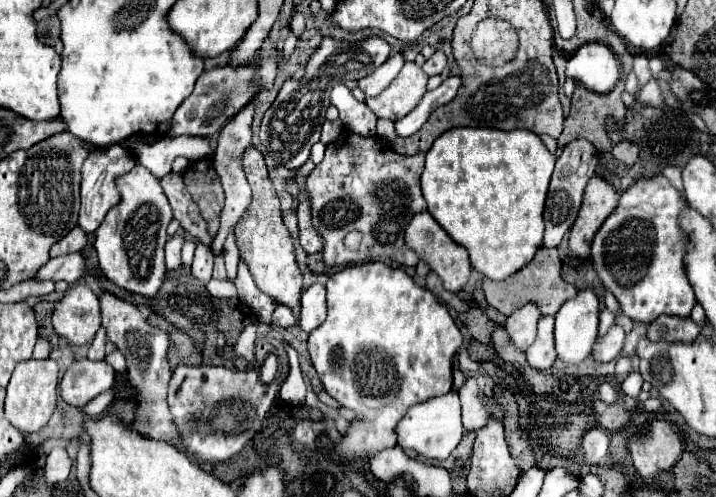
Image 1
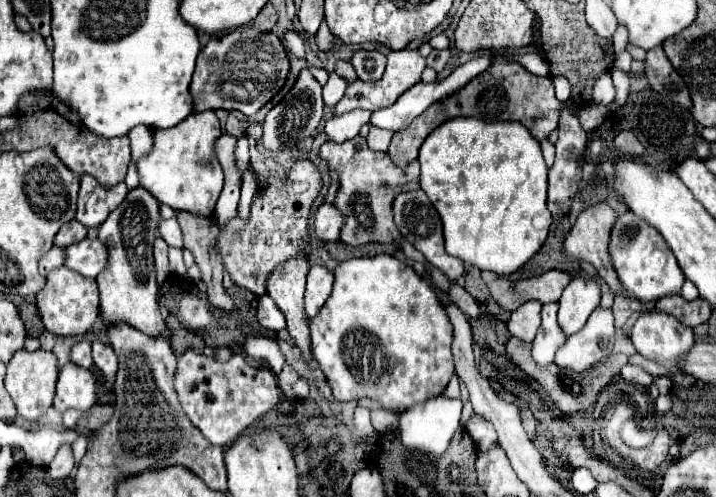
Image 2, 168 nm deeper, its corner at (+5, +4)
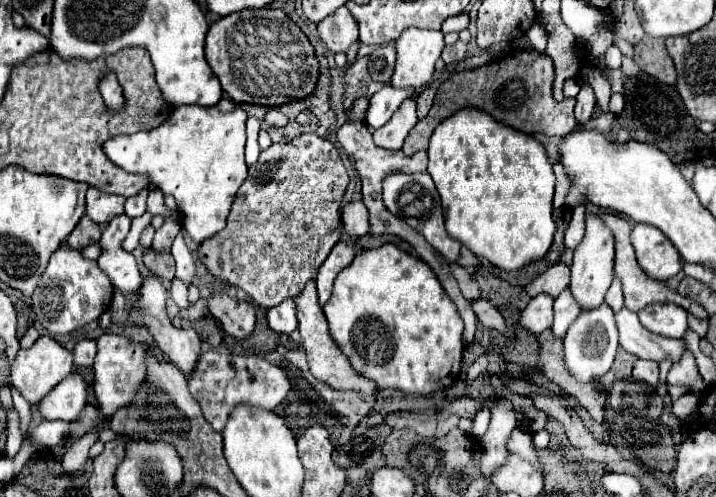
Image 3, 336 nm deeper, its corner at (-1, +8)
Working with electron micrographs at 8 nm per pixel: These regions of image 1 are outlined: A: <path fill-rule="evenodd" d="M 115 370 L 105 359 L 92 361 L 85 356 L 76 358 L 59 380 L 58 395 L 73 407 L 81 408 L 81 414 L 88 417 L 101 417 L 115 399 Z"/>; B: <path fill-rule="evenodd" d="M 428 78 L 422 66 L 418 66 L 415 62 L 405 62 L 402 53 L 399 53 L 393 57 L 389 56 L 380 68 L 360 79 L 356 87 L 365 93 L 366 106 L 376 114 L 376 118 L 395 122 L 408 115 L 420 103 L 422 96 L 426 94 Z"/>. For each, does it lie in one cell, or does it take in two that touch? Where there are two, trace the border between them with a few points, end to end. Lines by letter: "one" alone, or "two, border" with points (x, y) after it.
A: two, border (113, 386), (94, 396), (81, 408)
B: two, border (404, 61), (399, 72), (379, 94), (366, 97)

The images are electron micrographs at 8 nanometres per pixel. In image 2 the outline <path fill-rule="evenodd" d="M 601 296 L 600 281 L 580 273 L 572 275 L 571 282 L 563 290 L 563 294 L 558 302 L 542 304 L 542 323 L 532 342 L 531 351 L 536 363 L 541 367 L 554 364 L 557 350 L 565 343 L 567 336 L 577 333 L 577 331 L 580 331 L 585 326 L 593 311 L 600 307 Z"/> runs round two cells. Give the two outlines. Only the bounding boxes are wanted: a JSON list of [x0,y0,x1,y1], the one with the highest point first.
[[558,274,600,336],[532,302,567,367]]

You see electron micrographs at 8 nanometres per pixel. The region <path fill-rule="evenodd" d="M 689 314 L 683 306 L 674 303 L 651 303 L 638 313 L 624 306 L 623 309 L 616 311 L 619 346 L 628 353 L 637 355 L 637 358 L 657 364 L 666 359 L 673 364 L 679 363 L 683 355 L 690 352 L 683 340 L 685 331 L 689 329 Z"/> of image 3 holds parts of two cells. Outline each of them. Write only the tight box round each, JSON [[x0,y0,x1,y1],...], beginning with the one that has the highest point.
[[638,303,689,339],[616,307,687,363]]

